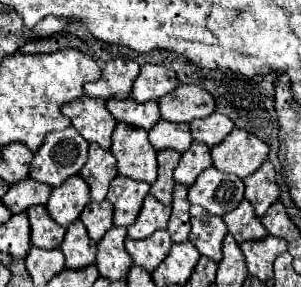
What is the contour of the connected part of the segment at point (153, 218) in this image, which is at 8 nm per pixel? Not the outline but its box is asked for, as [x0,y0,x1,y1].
[127,194,171,238]

